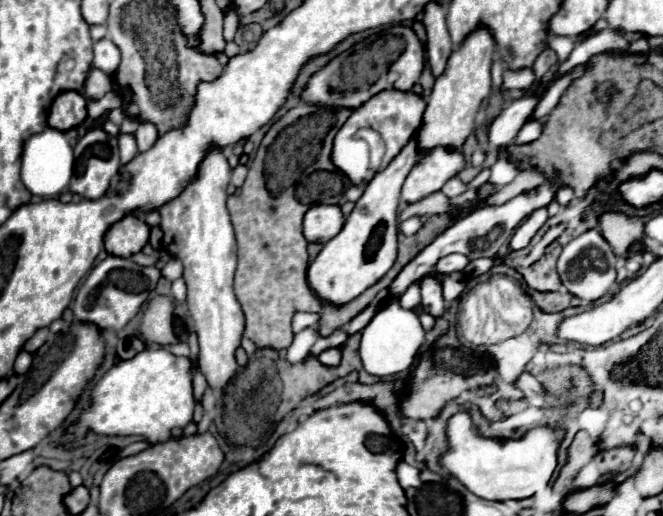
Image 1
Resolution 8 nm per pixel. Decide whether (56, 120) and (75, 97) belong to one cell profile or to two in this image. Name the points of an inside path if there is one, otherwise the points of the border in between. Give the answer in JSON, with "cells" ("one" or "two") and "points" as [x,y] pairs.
{"cells":"one","points":[[55,109]]}

